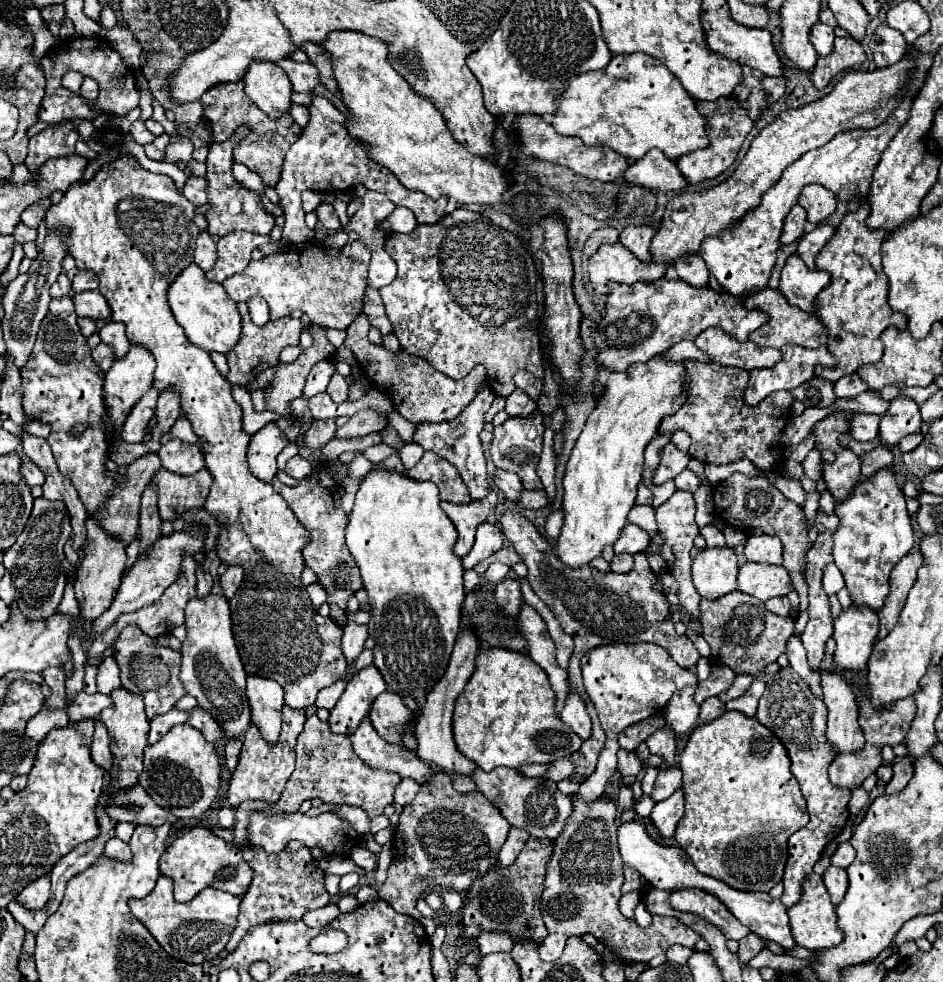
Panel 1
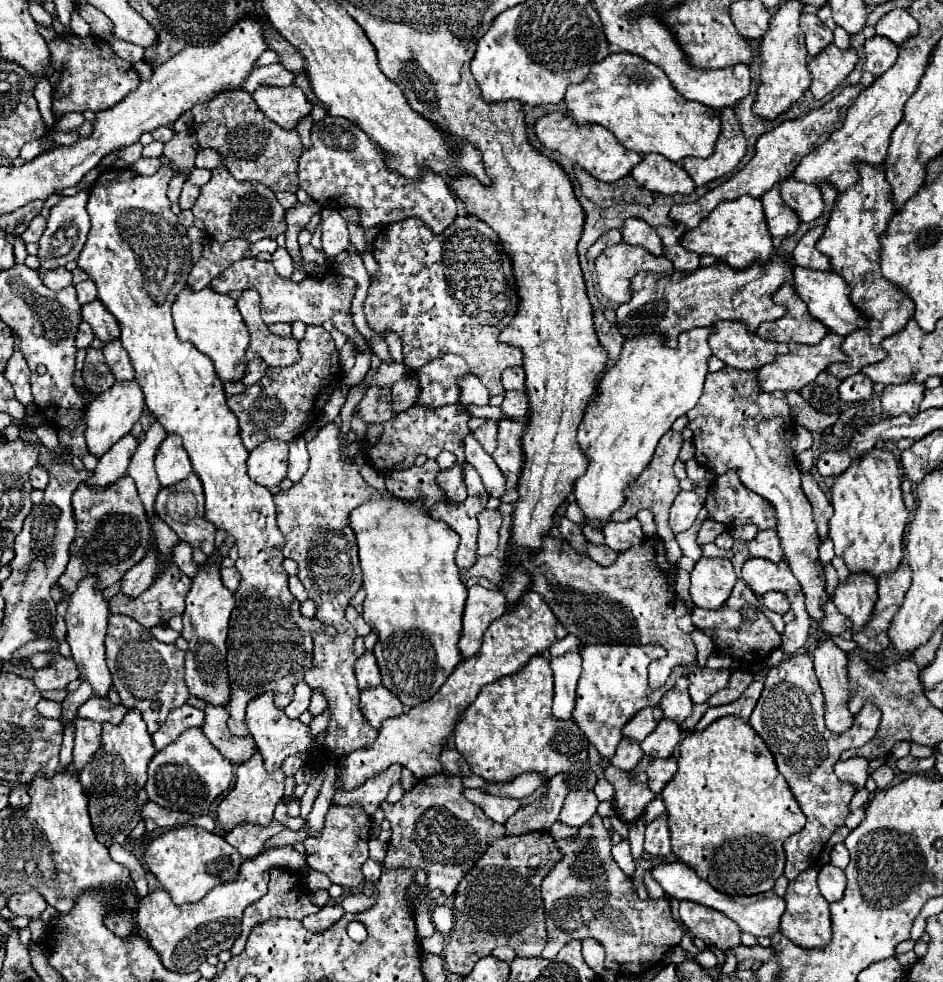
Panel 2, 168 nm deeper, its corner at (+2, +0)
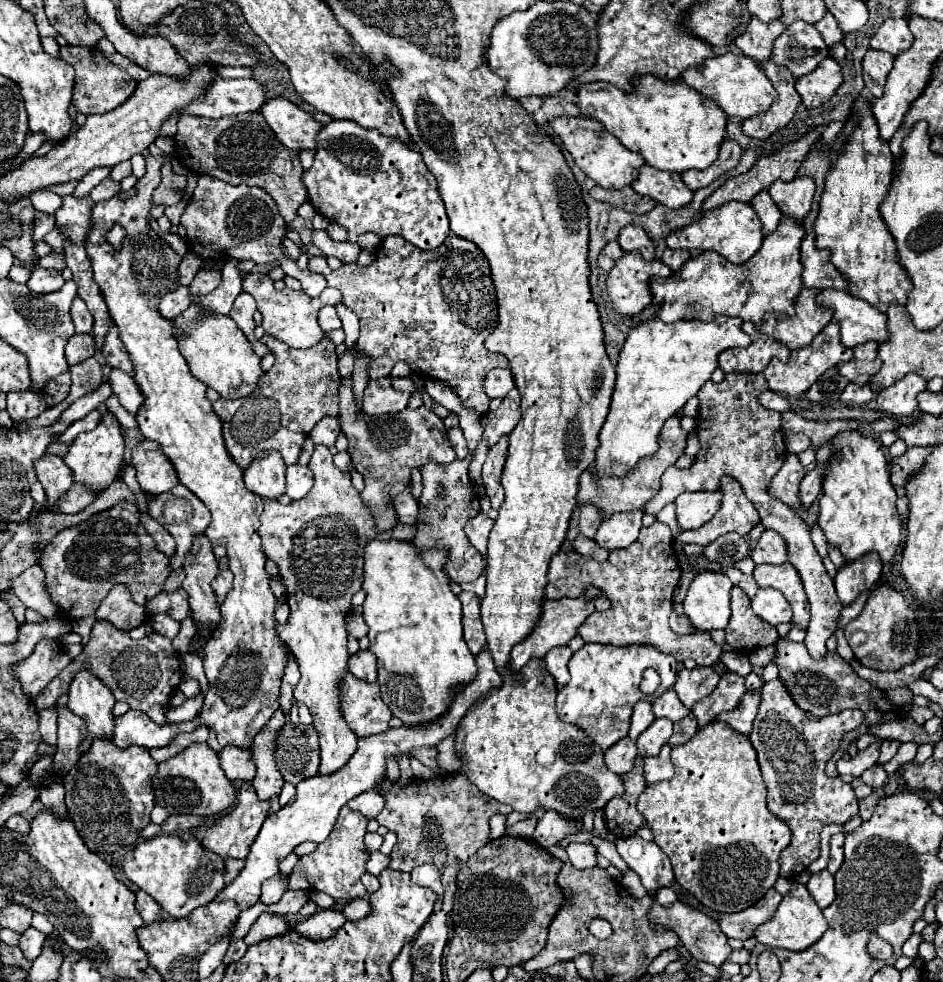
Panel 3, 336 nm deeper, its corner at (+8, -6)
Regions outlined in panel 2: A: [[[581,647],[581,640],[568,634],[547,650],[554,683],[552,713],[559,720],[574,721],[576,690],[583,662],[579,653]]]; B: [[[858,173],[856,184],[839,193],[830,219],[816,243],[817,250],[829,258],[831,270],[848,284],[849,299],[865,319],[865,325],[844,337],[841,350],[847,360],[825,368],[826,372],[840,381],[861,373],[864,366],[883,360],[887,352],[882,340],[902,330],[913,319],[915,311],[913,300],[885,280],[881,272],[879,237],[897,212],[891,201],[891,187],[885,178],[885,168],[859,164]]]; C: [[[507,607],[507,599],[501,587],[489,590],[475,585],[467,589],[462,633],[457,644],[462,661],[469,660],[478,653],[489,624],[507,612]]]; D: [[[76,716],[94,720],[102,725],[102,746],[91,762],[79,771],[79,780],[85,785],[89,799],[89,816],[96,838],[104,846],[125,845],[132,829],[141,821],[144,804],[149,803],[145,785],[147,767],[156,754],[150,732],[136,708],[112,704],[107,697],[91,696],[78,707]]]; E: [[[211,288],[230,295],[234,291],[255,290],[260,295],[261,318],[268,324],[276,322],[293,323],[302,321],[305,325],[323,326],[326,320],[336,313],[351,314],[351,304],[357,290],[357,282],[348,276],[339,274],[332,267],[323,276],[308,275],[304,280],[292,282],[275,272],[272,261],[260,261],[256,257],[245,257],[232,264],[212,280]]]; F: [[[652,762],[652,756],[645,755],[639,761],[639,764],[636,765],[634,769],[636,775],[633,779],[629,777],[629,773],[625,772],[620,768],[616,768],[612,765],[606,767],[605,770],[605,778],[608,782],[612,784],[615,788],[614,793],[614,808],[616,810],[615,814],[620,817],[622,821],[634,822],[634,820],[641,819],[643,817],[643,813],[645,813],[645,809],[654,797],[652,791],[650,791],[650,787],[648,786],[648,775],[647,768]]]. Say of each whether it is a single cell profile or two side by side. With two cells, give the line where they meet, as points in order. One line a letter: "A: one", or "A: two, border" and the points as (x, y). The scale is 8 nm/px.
A: two, border (578, 652), (569, 650), (562, 655), (549, 657)
B: one
C: one
D: two, border (127, 709), (118, 723), (103, 722), (101, 724)
E: one
F: one

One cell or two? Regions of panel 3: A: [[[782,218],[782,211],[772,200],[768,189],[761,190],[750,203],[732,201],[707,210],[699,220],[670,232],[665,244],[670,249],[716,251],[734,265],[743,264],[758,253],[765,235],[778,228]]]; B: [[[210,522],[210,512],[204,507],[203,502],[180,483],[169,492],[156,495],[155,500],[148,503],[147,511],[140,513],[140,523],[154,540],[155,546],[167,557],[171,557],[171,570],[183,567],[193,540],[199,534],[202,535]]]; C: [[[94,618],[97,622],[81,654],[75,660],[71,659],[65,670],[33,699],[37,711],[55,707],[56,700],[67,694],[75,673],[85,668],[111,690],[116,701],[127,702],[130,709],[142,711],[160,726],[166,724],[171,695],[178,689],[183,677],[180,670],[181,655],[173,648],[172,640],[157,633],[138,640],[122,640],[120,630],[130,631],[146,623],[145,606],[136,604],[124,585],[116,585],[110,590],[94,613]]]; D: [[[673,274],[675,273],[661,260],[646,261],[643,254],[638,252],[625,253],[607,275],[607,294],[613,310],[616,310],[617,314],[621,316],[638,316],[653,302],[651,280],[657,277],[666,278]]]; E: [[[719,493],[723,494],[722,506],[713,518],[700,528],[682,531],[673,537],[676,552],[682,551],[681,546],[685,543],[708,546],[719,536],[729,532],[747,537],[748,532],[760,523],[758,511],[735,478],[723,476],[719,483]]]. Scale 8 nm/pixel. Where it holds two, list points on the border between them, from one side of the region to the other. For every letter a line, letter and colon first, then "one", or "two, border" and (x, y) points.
A: two, border (750, 203), (749, 205), (759, 218), (762, 231), (765, 234)
B: two, border (147, 511), (173, 539), (175, 544), (173, 557)
C: two, border (97, 621), (107, 621), (119, 630)
D: one
E: one

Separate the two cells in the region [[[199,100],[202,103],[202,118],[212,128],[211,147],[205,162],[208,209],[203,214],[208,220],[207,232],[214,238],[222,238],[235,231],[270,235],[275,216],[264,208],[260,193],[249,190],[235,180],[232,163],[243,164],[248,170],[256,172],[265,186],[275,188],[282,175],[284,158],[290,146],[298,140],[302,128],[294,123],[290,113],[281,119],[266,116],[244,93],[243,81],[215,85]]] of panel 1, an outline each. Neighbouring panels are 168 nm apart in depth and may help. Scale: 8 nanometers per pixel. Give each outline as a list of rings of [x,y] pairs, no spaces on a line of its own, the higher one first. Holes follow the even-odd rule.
[[[243,81],[215,85],[199,100],[202,103],[202,118],[207,120],[212,128],[211,143],[226,142],[235,131],[238,131],[238,128],[248,127],[249,132],[245,133],[244,137],[241,137],[241,140],[234,146],[233,160],[246,166],[248,170],[256,172],[262,178],[265,186],[275,188],[282,175],[284,158],[290,146],[295,140],[298,140],[302,133],[302,128],[299,124],[294,123],[290,113],[282,116],[281,119],[270,119],[244,93]]]
[[[241,126],[226,142],[211,143],[209,148],[205,162],[207,167],[205,178],[207,181],[208,209],[203,214],[206,216],[206,220],[208,220],[207,232],[214,238],[222,238],[222,236],[235,231],[246,231],[261,236],[268,236],[271,230],[274,229],[275,216],[264,208],[262,195],[238,183],[232,173],[234,146],[248,132],[247,126]]]

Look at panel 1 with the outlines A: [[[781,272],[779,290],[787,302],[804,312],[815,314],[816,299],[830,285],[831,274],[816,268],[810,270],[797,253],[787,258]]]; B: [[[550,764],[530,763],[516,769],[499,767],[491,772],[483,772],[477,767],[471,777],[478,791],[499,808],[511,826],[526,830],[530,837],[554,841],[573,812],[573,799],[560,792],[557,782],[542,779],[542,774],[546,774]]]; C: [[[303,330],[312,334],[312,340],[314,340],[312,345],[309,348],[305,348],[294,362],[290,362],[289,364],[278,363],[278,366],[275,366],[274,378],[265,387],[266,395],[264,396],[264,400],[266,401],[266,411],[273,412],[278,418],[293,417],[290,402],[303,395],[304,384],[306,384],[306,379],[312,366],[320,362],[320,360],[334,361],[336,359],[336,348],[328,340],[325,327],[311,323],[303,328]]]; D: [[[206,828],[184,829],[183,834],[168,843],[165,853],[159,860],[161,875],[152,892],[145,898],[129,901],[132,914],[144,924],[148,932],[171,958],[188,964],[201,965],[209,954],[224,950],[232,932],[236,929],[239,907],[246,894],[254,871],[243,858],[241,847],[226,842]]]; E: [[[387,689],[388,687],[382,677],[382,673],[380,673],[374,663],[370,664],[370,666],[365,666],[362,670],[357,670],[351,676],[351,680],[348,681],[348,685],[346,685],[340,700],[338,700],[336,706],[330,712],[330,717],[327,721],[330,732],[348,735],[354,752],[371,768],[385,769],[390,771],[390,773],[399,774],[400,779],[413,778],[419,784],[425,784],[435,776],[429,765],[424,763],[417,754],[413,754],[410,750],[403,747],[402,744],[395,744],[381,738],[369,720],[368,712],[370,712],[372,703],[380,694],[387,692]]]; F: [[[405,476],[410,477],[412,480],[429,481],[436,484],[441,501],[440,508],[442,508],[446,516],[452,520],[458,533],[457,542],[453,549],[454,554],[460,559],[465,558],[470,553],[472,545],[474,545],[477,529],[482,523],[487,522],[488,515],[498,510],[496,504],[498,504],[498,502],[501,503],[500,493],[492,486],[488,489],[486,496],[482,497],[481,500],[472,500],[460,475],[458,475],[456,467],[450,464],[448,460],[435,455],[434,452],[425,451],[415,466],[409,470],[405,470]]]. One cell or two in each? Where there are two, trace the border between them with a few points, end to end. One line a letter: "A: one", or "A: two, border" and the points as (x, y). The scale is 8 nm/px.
A: one
B: two, border (515, 769), (525, 776), (541, 777)
C: one
D: two, border (161, 875), (171, 880), (172, 896), (180, 902), (190, 901), (208, 886), (242, 895)
E: two, border (367, 717), (357, 726), (346, 734)
F: two, border (441, 501), (446, 500), (456, 504), (466, 504), (472, 501)

